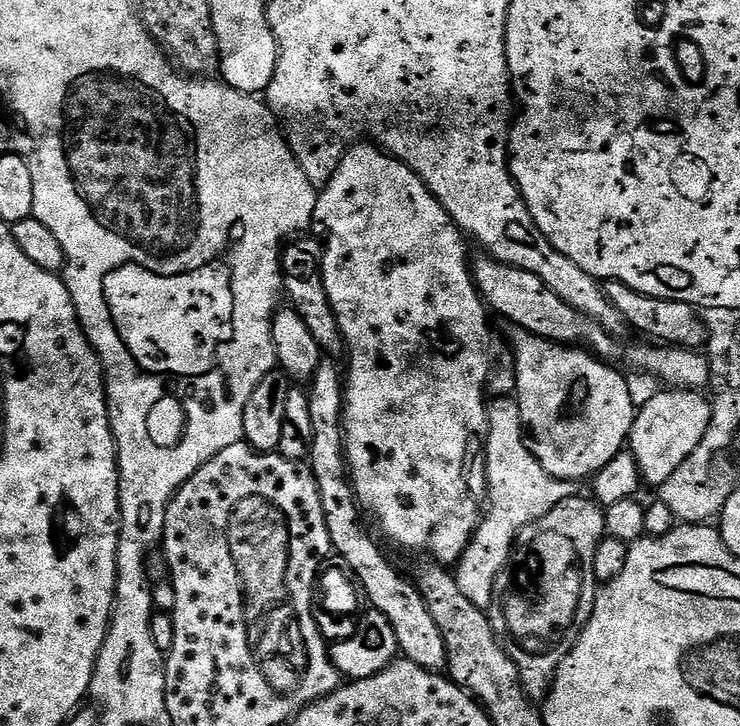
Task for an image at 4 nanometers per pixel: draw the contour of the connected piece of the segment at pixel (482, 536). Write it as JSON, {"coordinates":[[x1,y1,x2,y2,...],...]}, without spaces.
{"coordinates":[[515,399,491,401,488,404,488,435,484,441,484,469,488,475,487,508,483,513,468,549,454,568,462,594,474,602,474,606,487,609,492,603,492,586,498,573,505,571,509,563,516,537,527,524,539,516,550,514,558,502,577,495,578,484,574,480,554,478,532,457,524,441,520,425,520,411]]}

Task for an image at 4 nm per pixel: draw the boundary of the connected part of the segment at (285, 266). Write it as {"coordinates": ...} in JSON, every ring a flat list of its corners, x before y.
{"coordinates":[[296,238,283,245,280,253,280,273,284,279,284,292,286,293,287,303,295,312,300,315,302,322,314,334,314,342,318,342,321,353,328,358,343,357,346,352,346,341,342,330,338,326,338,318,334,314,334,306,330,306,330,294,326,294,324,285,324,245,319,239,304,240,308,238]]}

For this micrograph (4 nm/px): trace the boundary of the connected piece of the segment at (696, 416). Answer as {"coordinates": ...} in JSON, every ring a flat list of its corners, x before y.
{"coordinates":[[662,390,651,402,646,402,636,413,636,421,632,423,632,433,628,435,628,444,638,462,641,481,645,485,659,486,698,450,698,442,702,442,702,434,706,434,706,426,710,426,712,405,709,397,704,397,703,391,690,392,687,390]]}

